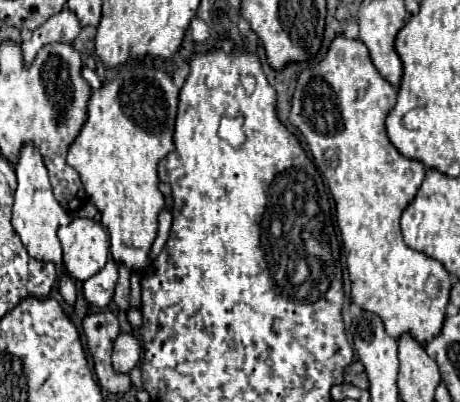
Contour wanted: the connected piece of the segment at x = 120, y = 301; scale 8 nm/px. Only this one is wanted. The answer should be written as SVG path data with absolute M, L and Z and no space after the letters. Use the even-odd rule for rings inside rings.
M119 266L119 280L117 280L117 286L115 286L113 300L115 300L115 304L119 306L121 312L127 312L131 308L131 304L129 304L129 272L123 266Z

